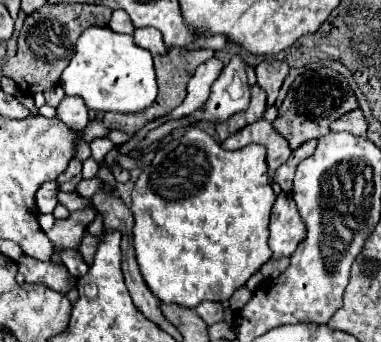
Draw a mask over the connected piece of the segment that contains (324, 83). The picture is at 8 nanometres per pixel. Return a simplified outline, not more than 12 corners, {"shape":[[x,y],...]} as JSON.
{"shape":[[304,68],[274,128],[298,148],[358,108],[348,78]]}

